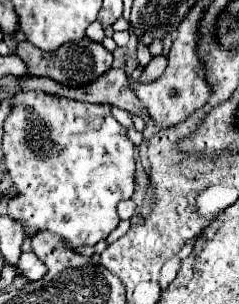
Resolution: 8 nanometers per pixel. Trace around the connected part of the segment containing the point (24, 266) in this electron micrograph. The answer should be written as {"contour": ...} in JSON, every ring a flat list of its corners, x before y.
{"contour":[[21,252,19,260,17,260,17,268,19,268,29,280,39,280,39,278,43,278,43,274,47,272,47,270,45,270,45,264,43,264,33,252]]}

